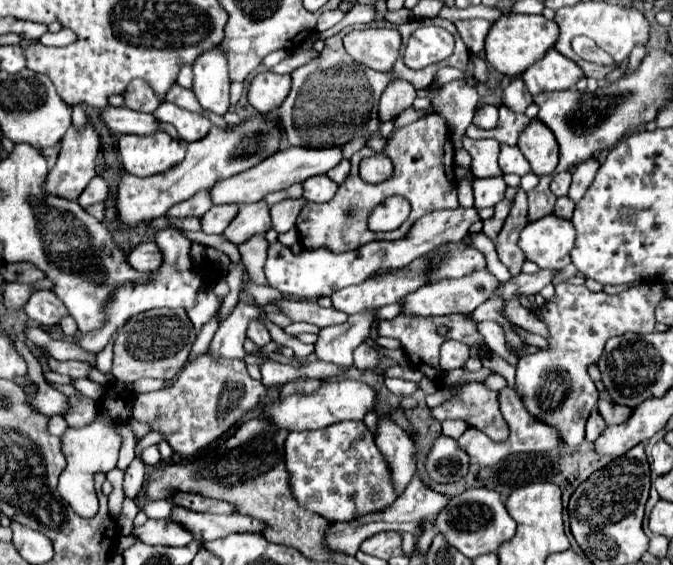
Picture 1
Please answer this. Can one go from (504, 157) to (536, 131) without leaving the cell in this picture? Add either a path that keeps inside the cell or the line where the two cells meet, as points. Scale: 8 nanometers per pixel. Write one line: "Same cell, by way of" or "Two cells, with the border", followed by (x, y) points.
Two cells, with the border (517, 145), (519, 147), (519, 150), (521, 150), (521, 152), (523, 153), (523, 156), (525, 156), (525, 158), (529, 161), (532, 171)

